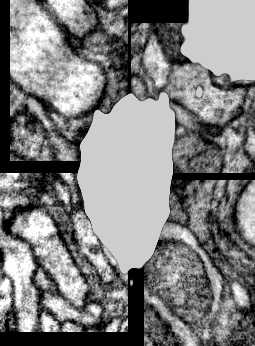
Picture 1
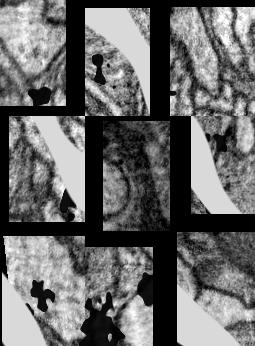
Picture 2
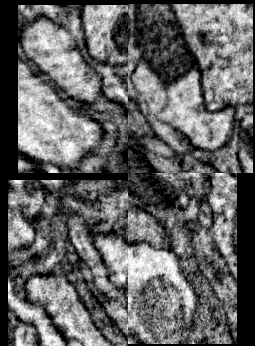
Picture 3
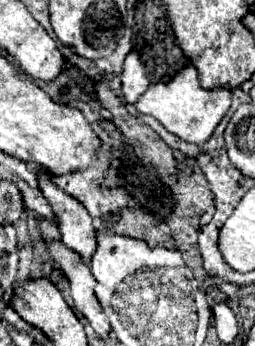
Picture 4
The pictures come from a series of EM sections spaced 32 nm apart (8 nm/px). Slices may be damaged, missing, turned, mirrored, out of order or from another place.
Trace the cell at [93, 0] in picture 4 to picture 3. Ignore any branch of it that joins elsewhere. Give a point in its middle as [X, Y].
[116, 30]

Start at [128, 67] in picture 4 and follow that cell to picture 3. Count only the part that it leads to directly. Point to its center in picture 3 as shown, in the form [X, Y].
[153, 90]

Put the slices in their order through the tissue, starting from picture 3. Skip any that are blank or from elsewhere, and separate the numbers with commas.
3, 1, 2, 4

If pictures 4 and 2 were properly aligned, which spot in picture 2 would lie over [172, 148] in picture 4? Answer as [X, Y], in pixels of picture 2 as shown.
[3, 77]

